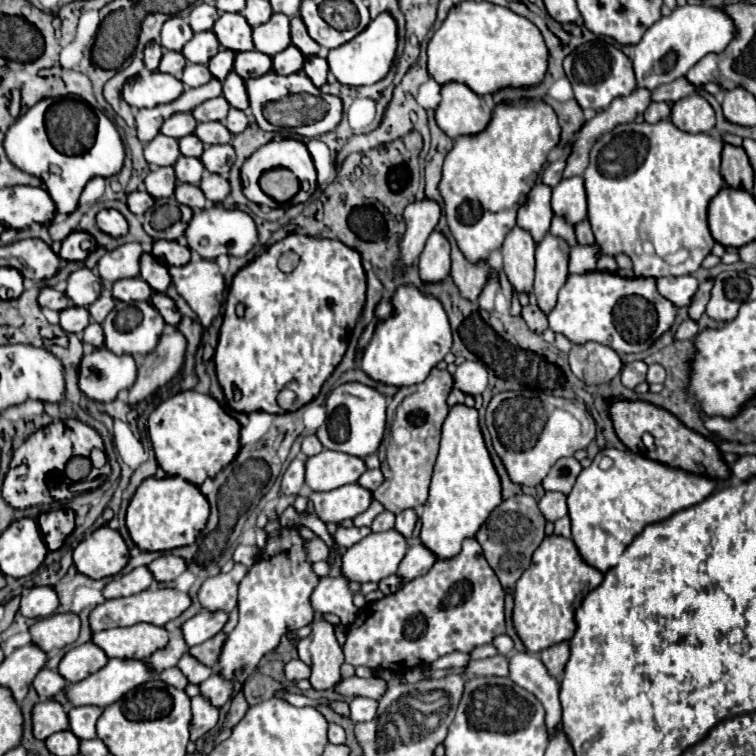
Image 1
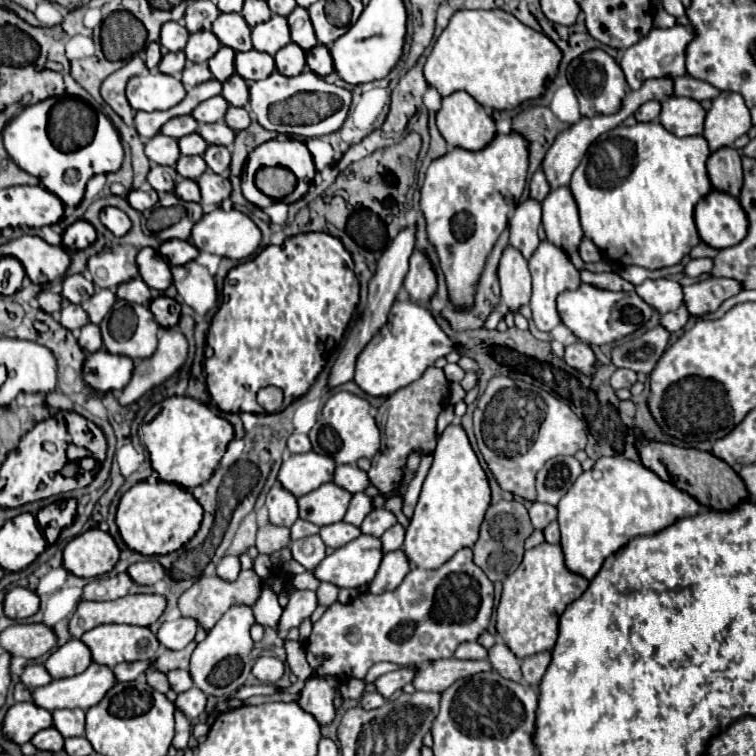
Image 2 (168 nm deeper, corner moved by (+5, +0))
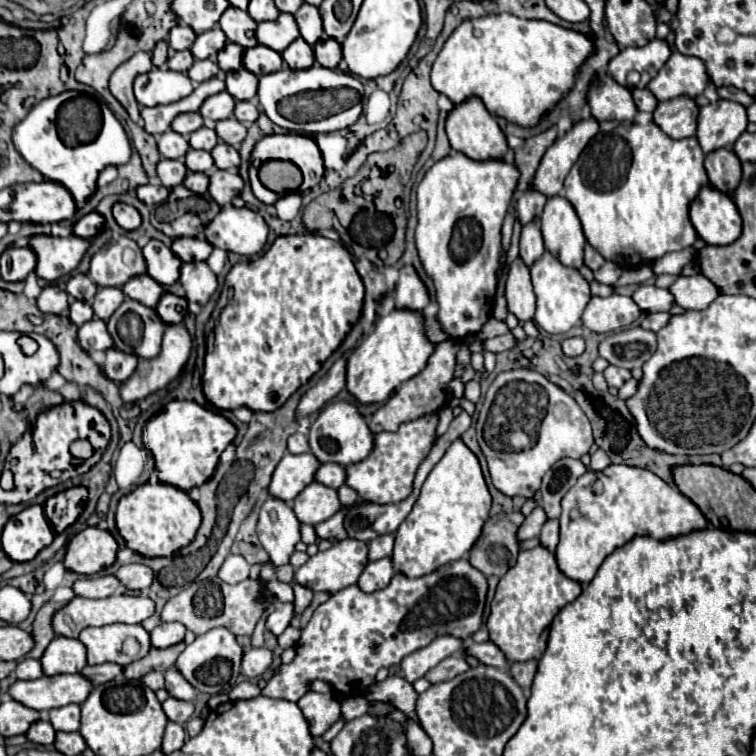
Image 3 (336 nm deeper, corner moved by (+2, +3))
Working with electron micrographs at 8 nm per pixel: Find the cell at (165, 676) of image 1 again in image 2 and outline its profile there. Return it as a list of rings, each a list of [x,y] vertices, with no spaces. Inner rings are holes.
[[[149,670],[147,672],[147,682],[149,682],[149,686],[153,686],[157,692],[163,692],[163,694],[167,694],[169,690],[171,690],[171,686],[167,684],[167,676],[163,674],[163,672],[159,672],[159,670]]]

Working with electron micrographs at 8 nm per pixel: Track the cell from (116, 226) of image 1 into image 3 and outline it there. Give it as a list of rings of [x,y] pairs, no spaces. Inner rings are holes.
[[[116,203],[112,211],[114,211],[114,219],[116,219],[116,223],[118,223],[122,229],[126,229],[126,231],[130,231],[130,229],[138,229],[140,223],[142,223],[140,213],[138,213],[132,205]]]

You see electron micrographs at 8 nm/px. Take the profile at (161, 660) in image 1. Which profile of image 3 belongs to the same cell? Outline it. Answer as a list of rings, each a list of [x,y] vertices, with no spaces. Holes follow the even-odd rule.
[[[102,663],[102,665],[86,665],[86,669],[82,669],[84,677],[90,677],[90,683],[96,687],[100,683],[112,681],[114,677],[122,675],[122,667],[114,665],[114,663]]]

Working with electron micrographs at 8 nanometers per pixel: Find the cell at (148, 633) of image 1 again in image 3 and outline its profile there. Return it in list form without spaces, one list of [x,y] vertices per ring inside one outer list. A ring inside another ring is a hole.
[[[112,623],[104,627],[86,627],[80,637],[78,637],[88,655],[88,665],[98,665],[98,663],[118,663],[118,665],[128,665],[140,657],[144,657],[150,651],[150,635],[142,625],[126,625],[126,623]],[[126,639],[136,639],[138,643],[138,653],[136,657],[126,655],[122,651],[122,645]]]

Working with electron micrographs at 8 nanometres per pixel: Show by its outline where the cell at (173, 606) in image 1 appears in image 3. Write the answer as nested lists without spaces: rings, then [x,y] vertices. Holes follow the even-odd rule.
[[[110,595],[106,599],[74,597],[68,605],[64,605],[52,615],[52,629],[56,635],[76,639],[80,631],[86,627],[100,627],[100,625],[110,625],[110,623],[142,623],[152,613],[154,613],[154,601],[142,595],[120,595],[120,597]]]

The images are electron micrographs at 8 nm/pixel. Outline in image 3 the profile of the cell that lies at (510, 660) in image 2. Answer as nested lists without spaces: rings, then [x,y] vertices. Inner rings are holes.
[[[492,641],[470,643],[468,647],[464,647],[464,653],[476,657],[484,665],[492,665],[492,667],[498,667],[498,669],[506,669],[508,667],[508,661],[506,661],[504,653]]]

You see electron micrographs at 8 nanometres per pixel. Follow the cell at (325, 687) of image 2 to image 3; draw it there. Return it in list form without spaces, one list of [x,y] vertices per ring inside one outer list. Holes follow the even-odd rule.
[[[322,693],[304,695],[298,701],[298,707],[302,709],[310,725],[312,737],[320,737],[340,719],[340,701],[334,695],[322,695]]]

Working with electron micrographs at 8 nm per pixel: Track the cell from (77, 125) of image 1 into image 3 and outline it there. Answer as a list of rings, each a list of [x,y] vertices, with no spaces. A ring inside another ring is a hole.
[[[68,91],[48,97],[30,109],[28,117],[16,125],[12,135],[18,153],[46,179],[62,183],[78,203],[84,203],[96,191],[96,179],[104,167],[124,165],[132,153],[120,121],[108,107],[104,113],[102,101],[88,97],[80,95],[68,101]]]

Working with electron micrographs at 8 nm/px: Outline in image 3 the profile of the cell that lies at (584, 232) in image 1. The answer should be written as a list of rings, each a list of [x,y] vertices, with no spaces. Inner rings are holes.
[[[586,245],[584,247],[584,265],[590,267],[592,271],[598,271],[604,265],[604,257],[592,245]]]

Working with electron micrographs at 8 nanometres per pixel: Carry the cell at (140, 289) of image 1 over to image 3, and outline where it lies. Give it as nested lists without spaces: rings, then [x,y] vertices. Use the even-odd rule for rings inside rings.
[[[136,275],[132,277],[124,287],[122,287],[124,295],[128,295],[130,299],[140,301],[146,307],[156,307],[156,303],[160,301],[164,287],[158,285],[158,281],[154,281],[150,275]]]

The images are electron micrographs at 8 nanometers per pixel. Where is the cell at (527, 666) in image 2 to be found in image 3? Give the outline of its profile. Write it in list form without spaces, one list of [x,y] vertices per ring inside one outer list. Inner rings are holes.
[[[524,661],[524,663],[510,663],[508,667],[508,673],[514,677],[514,681],[524,689],[526,697],[530,695],[530,685],[534,681],[534,675],[536,675],[536,667],[538,663],[536,661]]]

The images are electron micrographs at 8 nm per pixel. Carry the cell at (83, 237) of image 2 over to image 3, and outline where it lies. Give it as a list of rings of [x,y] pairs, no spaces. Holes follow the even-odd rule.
[[[88,213],[88,215],[84,215],[80,221],[76,221],[76,225],[74,225],[74,233],[78,235],[78,237],[84,237],[84,239],[92,239],[92,237],[96,237],[98,233],[102,233],[102,229],[104,229],[104,217],[100,215],[100,213]]]

